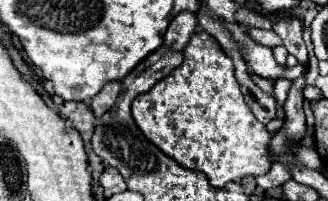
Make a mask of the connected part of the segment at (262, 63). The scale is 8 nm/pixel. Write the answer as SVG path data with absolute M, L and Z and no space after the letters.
M237 22L227 24L227 26L229 26L231 32L235 32L235 42L239 44L243 58L251 64L251 70L253 70L255 74L259 74L259 76L263 76L263 78L271 78L271 80L277 80L277 78L281 78L281 76L295 80L295 78L299 78L299 76L307 70L305 64L297 64L295 68L285 70L285 68L279 66L277 60L273 58L271 48L259 46L259 44L255 44L255 42L251 42L251 40L245 36L245 30L243 30Z

